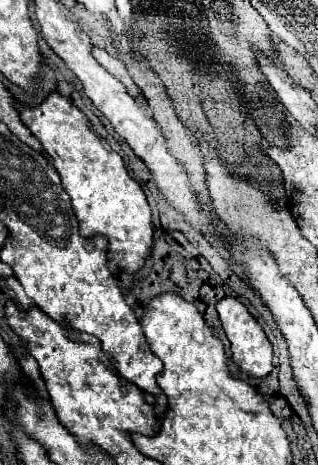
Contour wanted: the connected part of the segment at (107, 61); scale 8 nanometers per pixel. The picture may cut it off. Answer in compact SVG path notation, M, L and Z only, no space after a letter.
M94 48L92 54L94 54L94 58L98 60L98 64L102 64L112 76L116 76L116 78L128 88L128 94L130 94L132 98L142 96L140 88L138 88L138 86L134 84L134 80L130 78L130 74L128 74L128 70L126 70L126 66L124 66L122 60L118 60L116 56L110 56L110 54L108 54L106 50L102 50L102 48Z

